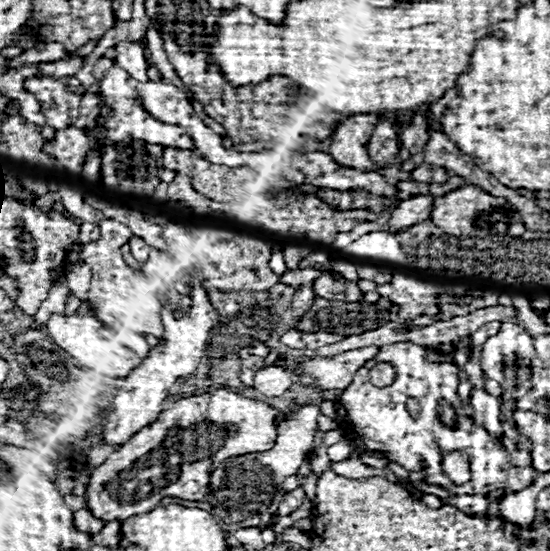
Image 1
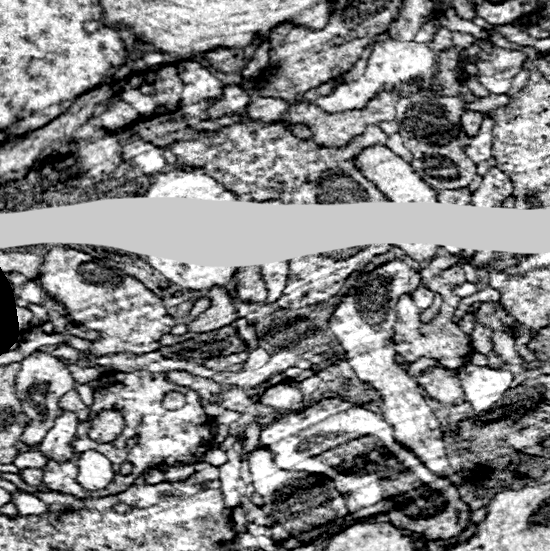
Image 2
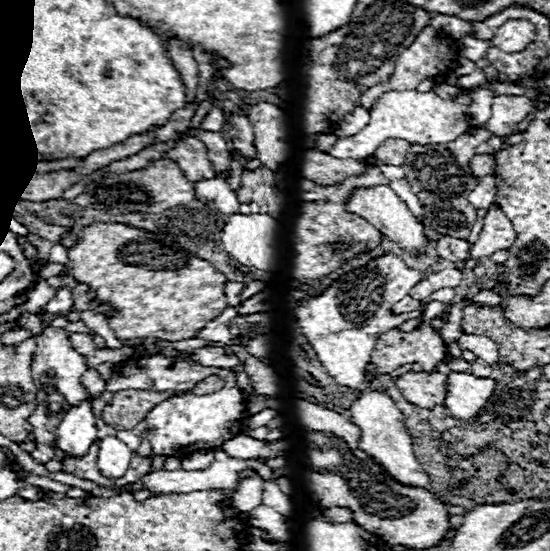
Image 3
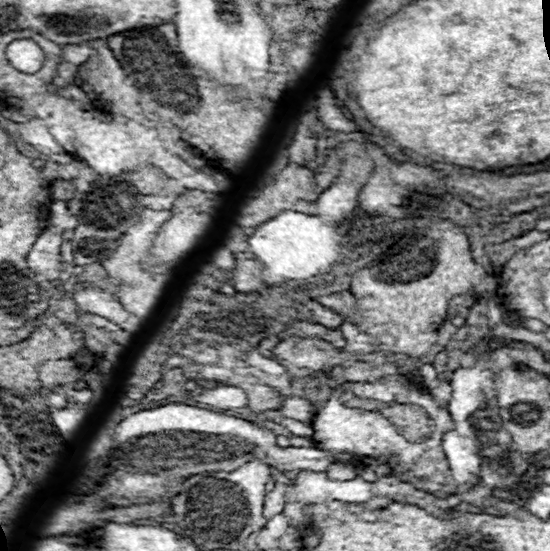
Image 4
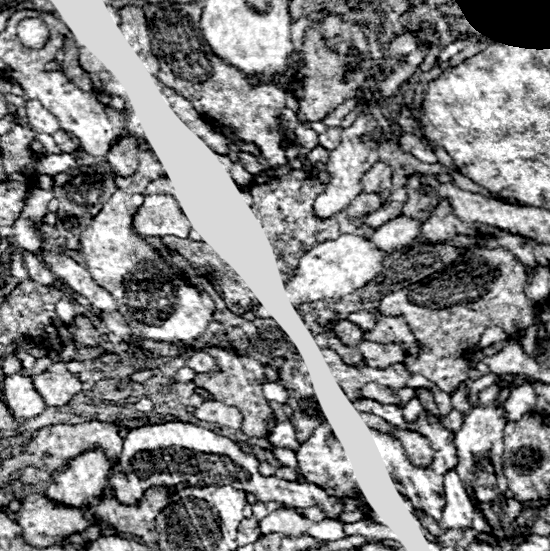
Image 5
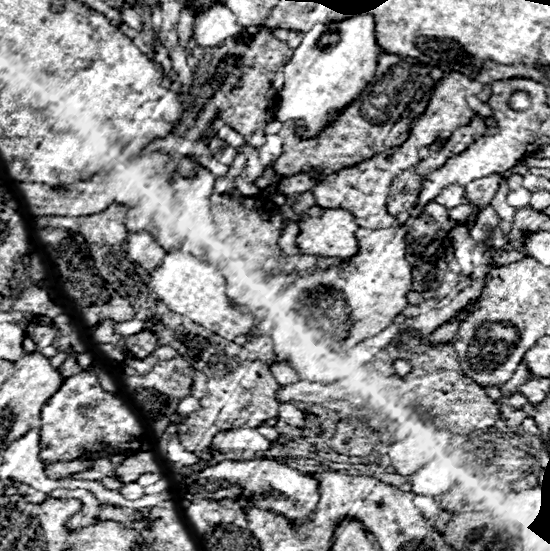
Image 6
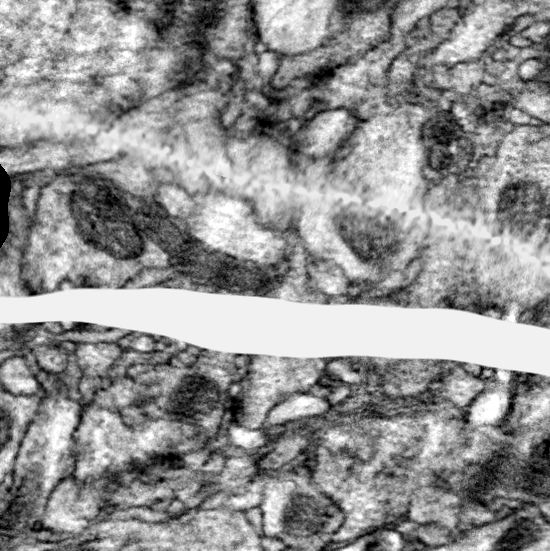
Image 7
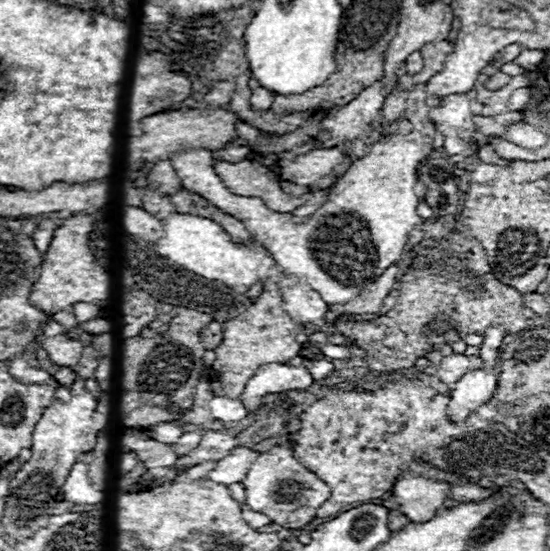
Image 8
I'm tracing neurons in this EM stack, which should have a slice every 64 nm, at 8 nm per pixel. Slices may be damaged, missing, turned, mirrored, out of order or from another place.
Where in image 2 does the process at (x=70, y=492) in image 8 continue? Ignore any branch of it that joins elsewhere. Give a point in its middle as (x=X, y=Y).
(x=57, y=447)

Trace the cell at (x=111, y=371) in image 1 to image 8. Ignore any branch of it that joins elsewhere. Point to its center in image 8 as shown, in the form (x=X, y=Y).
(x=454, y=368)

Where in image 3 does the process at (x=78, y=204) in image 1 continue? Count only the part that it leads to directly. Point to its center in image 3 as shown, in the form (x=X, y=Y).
(x=497, y=235)

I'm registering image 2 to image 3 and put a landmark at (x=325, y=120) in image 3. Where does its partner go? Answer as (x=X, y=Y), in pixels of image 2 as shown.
(x=330, y=72)

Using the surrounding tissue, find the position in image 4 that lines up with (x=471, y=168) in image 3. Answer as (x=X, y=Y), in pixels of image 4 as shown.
(x=75, y=194)

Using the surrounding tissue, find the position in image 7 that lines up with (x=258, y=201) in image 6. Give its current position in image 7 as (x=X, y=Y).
(x=264, y=124)

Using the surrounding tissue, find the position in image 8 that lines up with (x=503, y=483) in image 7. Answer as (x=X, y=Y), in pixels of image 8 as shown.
(x=490, y=459)

